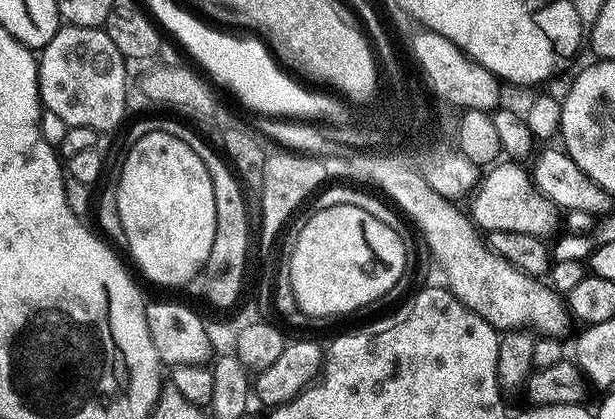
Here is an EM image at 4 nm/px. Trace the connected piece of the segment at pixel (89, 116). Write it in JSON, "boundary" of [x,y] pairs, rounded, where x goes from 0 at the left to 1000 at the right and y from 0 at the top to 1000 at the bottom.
{"boundary":[[[115,60],[99,62],[98,74],[89,88],[73,107],[62,131],[62,167],[65,174],[65,243],[73,258],[88,270],[94,270],[94,279],[101,279],[101,289],[107,289],[112,303],[145,303],[146,310],[158,317],[167,313],[182,313],[202,284],[202,263],[208,255],[208,160],[202,131],[192,126],[192,107],[185,107],[185,98],[179,98],[174,79],[159,64],[119,64]]]}

